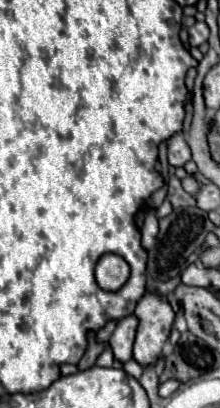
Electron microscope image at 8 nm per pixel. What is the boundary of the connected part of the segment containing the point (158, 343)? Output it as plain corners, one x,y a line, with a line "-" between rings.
147,291
137,301
135,315
139,319
139,325
133,357
141,365
149,365
159,359
163,343
169,337
175,313
163,295
157,295
157,291

